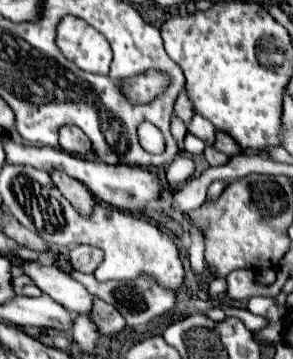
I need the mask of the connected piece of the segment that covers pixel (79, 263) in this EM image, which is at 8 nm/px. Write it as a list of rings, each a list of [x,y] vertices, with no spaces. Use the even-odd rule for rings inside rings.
[[[81,244],[81,246],[75,246],[71,250],[71,266],[79,272],[93,274],[95,268],[101,264],[101,260],[103,260],[103,252],[95,246]]]

